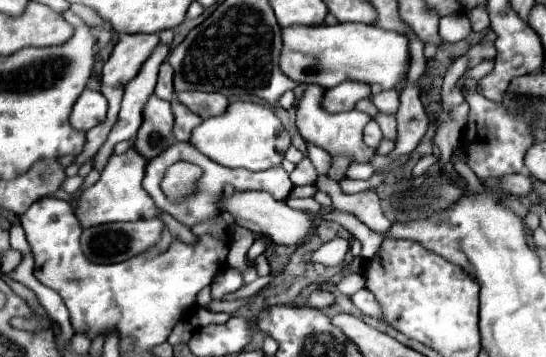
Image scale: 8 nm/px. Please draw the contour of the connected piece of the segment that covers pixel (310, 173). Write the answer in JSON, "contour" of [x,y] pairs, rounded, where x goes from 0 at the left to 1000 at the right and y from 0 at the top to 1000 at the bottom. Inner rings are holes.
{"contour":[[[559,440],[551,457],[544,457],[540,479],[533,485],[533,507],[540,518],[573,518],[581,507],[581,485],[577,468],[570,462],[570,451]]]}

